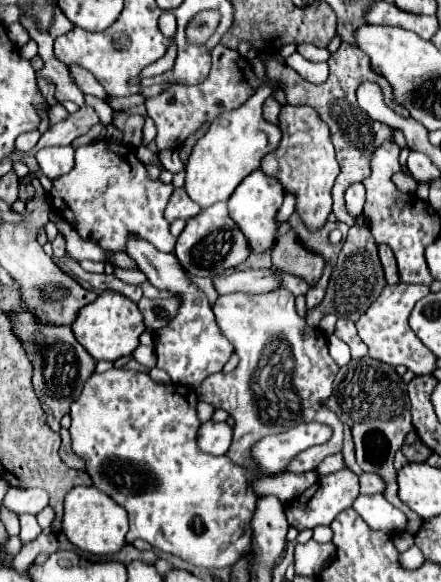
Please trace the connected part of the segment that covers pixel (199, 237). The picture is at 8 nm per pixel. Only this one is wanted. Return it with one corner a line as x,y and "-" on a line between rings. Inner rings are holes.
216,203
206,211
200,211
196,217
192,217
186,223
184,231
176,241
174,253
180,265
188,273
198,277
216,277
216,275
222,275
226,269
246,261
246,257
250,255
250,249
248,249
246,237
240,233
238,225
230,219
226,203

